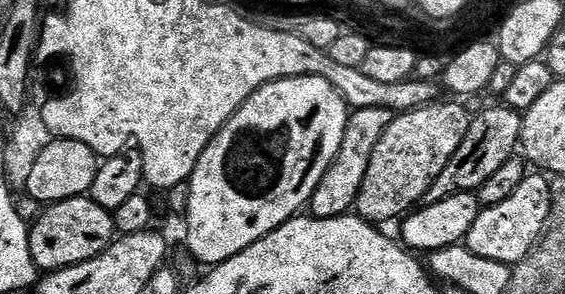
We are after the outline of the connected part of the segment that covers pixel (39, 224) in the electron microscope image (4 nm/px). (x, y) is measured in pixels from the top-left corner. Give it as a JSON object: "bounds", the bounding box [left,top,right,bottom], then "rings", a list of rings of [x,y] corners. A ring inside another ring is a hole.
{"bounds":[28,196,118,272],"rings":[[[90,196],[53,202],[45,210],[48,211],[41,213],[28,231],[30,254],[34,256],[37,271],[51,272],[94,260],[94,256],[106,252],[118,237],[113,211],[102,208]]]}

